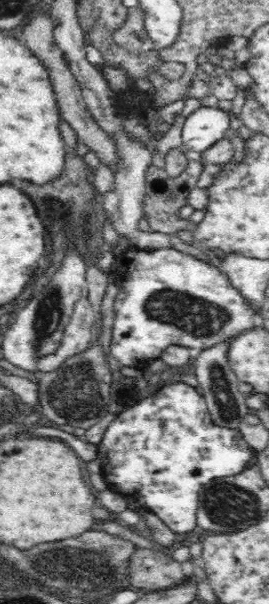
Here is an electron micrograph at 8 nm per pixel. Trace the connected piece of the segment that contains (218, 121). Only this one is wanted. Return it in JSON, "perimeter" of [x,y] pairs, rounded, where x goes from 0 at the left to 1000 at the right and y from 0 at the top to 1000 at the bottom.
{"perimeter":[[[747,175],[688,197],[677,237],[688,247],[747,253],[840,228],[851,214],[848,187],[818,179]]]}

